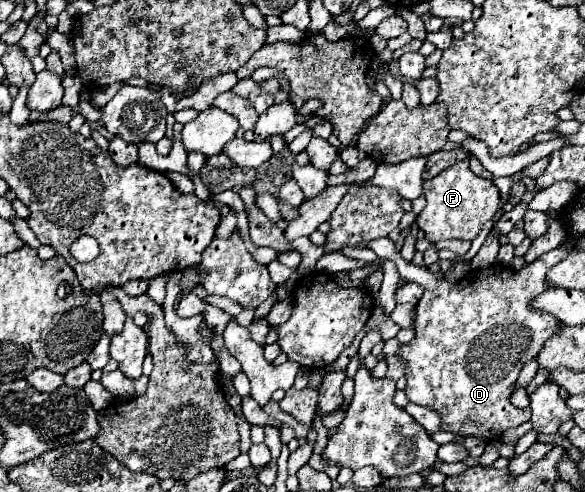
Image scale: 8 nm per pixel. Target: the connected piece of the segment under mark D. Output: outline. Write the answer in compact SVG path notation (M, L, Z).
M390 238L370 242L366 248L374 250L382 260L394 260L402 278L424 286L424 296L416 304L416 336L396 350L396 356L406 364L404 392L408 400L438 412L442 418L440 430L488 442L498 440L508 428L528 422L530 408L512 406L510 394L522 366L538 356L544 342L560 326L558 318L532 310L528 302L548 288L544 280L546 272L560 262L568 250L558 246L522 270L496 268L494 264L482 270L470 270L462 280L452 284L442 280L440 272L432 274L428 268L406 262Z

